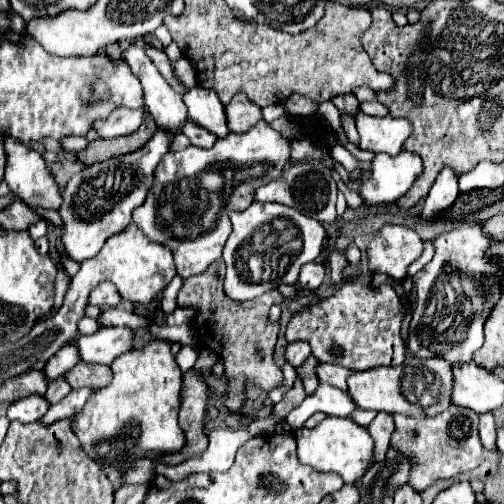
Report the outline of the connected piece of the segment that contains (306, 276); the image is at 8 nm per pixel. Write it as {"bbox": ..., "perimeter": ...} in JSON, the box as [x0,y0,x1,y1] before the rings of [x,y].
{"bbox":[297,258,323,292],"perimeter":[[[319,258],[301,268],[299,280],[297,280],[297,286],[301,290],[311,290],[313,292],[313,290],[319,288],[321,282],[323,282],[323,264],[319,262]]]}

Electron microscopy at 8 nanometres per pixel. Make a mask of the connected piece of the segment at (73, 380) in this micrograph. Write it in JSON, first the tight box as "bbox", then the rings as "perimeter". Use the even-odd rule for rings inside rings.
{"bbox":[65,362,113,388],"perimeter":[[[79,362],[75,368],[71,368],[65,374],[65,380],[73,388],[105,388],[113,380],[113,372],[109,366],[101,364],[89,364],[89,362]]]}

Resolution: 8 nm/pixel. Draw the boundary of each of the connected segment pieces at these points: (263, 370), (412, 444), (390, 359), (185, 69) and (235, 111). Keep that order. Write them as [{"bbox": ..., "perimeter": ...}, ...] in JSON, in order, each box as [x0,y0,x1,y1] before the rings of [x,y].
[{"bbox":[177,260,283,411],"perimeter":[[[219,260],[217,264],[211,264],[201,276],[193,276],[183,282],[183,288],[177,296],[179,306],[193,306],[197,310],[195,318],[195,330],[199,334],[199,340],[213,348],[223,364],[225,375],[229,380],[228,390],[224,395],[224,404],[231,411],[239,411],[247,399],[245,382],[253,380],[263,390],[273,390],[283,384],[283,372],[273,362],[273,348],[277,342],[279,324],[267,324],[267,314],[273,304],[281,304],[283,296],[277,290],[269,290],[267,294],[249,300],[249,302],[233,302],[223,292],[223,274],[225,264]]]},{"bbox":[391,404,485,492],"perimeter":[[[451,404],[451,408],[443,412],[443,416],[435,418],[421,418],[421,420],[407,416],[393,416],[393,418],[397,424],[397,436],[393,436],[391,444],[403,452],[413,454],[415,468],[411,472],[409,486],[417,488],[419,492],[437,480],[457,478],[477,468],[485,460],[485,448],[477,432],[479,416],[469,408]]]},{"bbox":[287,282,405,372],"perimeter":[[[349,282],[333,296],[295,314],[287,326],[287,340],[305,340],[319,362],[337,364],[353,372],[365,372],[377,366],[399,366],[405,360],[401,310],[403,302],[389,284],[373,288],[361,282]]]},{"bbox":[173,58,197,88],"perimeter":[[[181,58],[179,62],[173,64],[173,68],[175,68],[175,72],[177,72],[177,78],[179,78],[183,84],[187,84],[187,88],[193,88],[193,86],[197,84],[197,74],[193,72],[193,64],[189,64],[189,60]]]},{"bbox":[225,94,261,132],"perimeter":[[[235,94],[233,100],[225,106],[225,114],[231,132],[245,132],[261,120],[261,108],[245,94]]]}]

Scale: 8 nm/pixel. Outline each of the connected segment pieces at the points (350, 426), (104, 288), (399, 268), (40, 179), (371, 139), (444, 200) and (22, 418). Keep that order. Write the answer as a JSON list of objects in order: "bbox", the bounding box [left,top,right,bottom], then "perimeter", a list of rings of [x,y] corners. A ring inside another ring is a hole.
[{"bbox":[295,418,373,484],"perimeter":[[[325,418],[313,430],[301,428],[295,432],[297,438],[297,456],[301,464],[315,468],[317,472],[335,472],[343,478],[345,484],[357,484],[365,472],[373,466],[373,438],[367,428],[361,428],[351,418]]]},{"bbox":[89,282,121,308],"perimeter":[[[101,282],[93,292],[91,292],[91,298],[89,298],[89,304],[93,306],[99,306],[99,308],[115,308],[117,304],[121,302],[121,296],[117,292],[117,288],[111,284],[111,282]]]},{"bbox":[367,224,423,282],"perimeter":[[[387,224],[367,246],[369,266],[397,282],[407,278],[407,268],[423,254],[423,240],[407,226]]]},{"bbox":[5,138,63,210],"perimeter":[[[5,138],[5,152],[7,152],[7,168],[5,168],[5,182],[9,184],[11,192],[17,194],[27,206],[31,208],[49,208],[49,210],[59,210],[63,204],[63,196],[61,190],[57,188],[55,180],[51,178],[51,172],[47,168],[47,164],[43,162],[41,154],[33,148],[27,148],[25,144],[21,144],[15,138]]]},{"bbox":[355,112,411,156],"perimeter":[[[359,112],[355,122],[361,138],[361,148],[371,152],[383,152],[389,156],[397,156],[411,134],[411,120],[405,118],[393,116],[381,118]]]},{"bbox":[421,168,459,220],"perimeter":[[[443,168],[435,180],[435,184],[431,186],[427,200],[425,200],[425,208],[421,212],[423,218],[427,220],[435,220],[437,214],[441,214],[443,210],[447,210],[455,198],[459,196],[459,188],[457,188],[457,176],[451,168]]]},{"bbox":[7,396,49,424],"perimeter":[[[27,396],[21,398],[17,402],[13,402],[7,410],[7,418],[9,420],[19,420],[21,424],[31,424],[31,422],[39,422],[41,416],[49,410],[49,402],[43,396]]]}]

